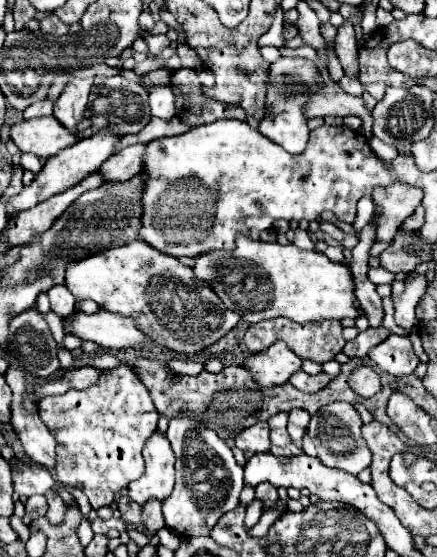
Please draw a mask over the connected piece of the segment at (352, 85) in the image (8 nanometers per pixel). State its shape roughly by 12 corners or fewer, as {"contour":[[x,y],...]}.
{"contour":[[344,76],[340,88],[346,94],[362,96],[362,84],[358,78]]}

